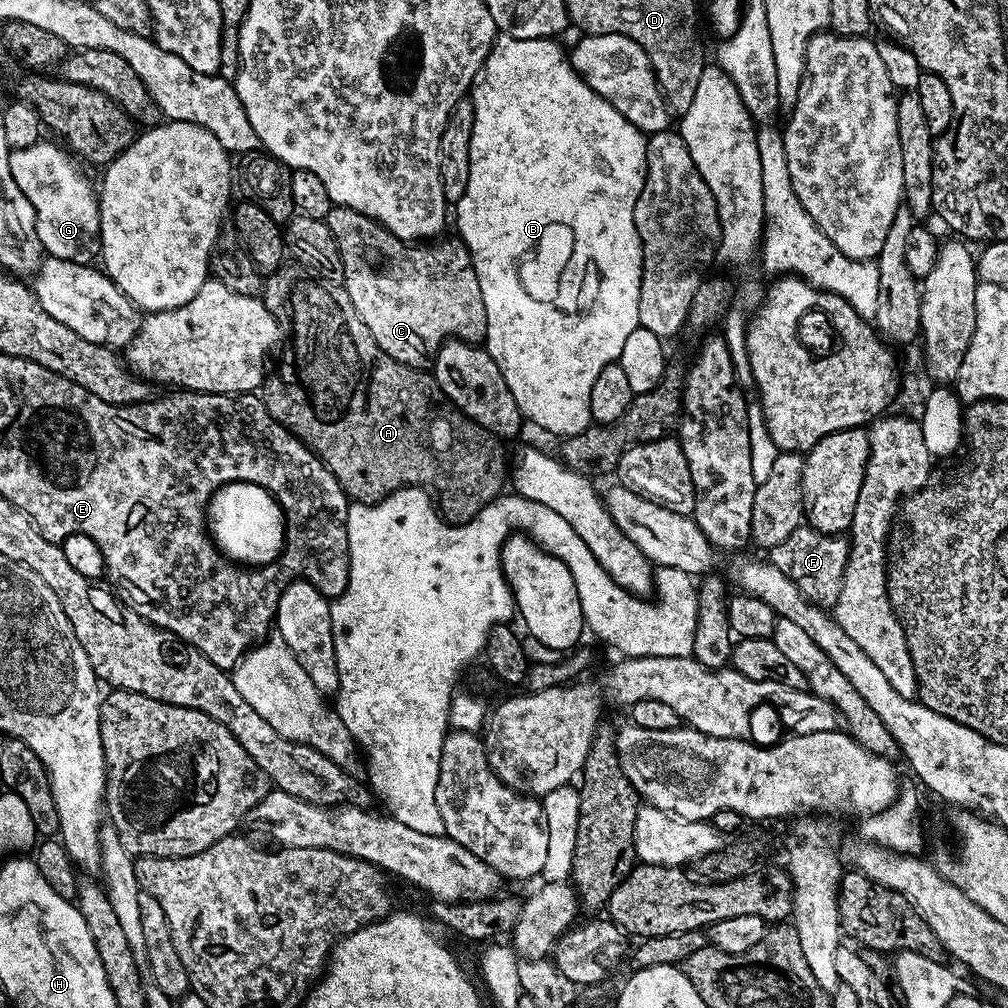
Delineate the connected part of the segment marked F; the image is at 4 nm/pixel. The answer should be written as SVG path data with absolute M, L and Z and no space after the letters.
M801 526L778 546L767 549L767 559L782 574L786 574L798 586L798 590L811 604L825 610L835 609L838 594L842 590L842 578L846 574L850 544L843 535L831 536L807 526Z

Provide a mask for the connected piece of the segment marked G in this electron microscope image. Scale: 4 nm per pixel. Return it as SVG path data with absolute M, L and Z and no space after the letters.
M41 142L26 146L26 150L12 149L10 174L14 182L18 182L18 190L26 194L26 202L34 206L41 249L48 256L62 258L66 262L92 264L100 255L98 192L94 184L80 173L81 165L61 148L56 144Z

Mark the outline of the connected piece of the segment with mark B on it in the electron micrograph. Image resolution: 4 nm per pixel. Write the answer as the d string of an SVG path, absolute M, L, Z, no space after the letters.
M503 34L497 35L492 49L488 51L488 57L482 62L478 74L472 80L470 99L474 106L474 134L470 134L470 182L466 182L466 194L462 194L460 201L455 204L454 212L456 212L456 228L460 231L457 232L459 239L463 240L464 245L468 248L470 258L474 262L474 274L478 274L478 286L482 286L482 302L486 302L486 347L490 358L494 358L494 362L498 362L498 370L502 370L502 378L506 378L506 386L510 386L510 394L514 394L514 402L518 402L521 417L525 421L533 420L538 427L553 432L554 435L560 436L559 438L567 438L590 427L592 420L590 390L594 390L594 378L598 378L598 374L602 374L606 365L619 361L622 346L626 346L626 338L630 338L630 334L634 334L634 330L640 327L638 294L640 293L644 255L638 238L638 230L634 226L634 202L638 202L638 194L642 194L642 186L644 185L646 136L630 122L626 122L626 118L622 114L618 114L618 110L614 110L614 106L610 106L610 102L606 102L606 98L594 94L594 90L590 90L590 86L586 86L583 78L572 69L571 59L566 55L565 49L563 52L552 40L555 39L523 40Z

